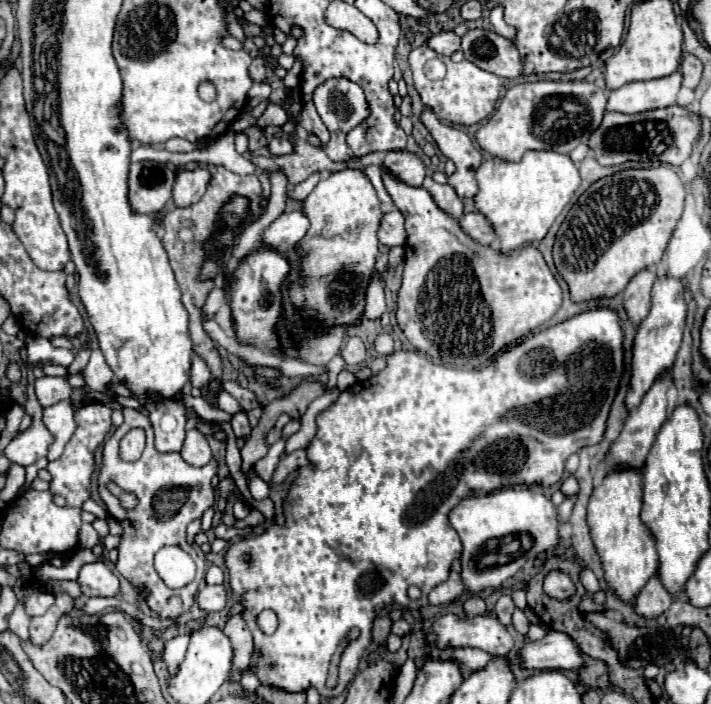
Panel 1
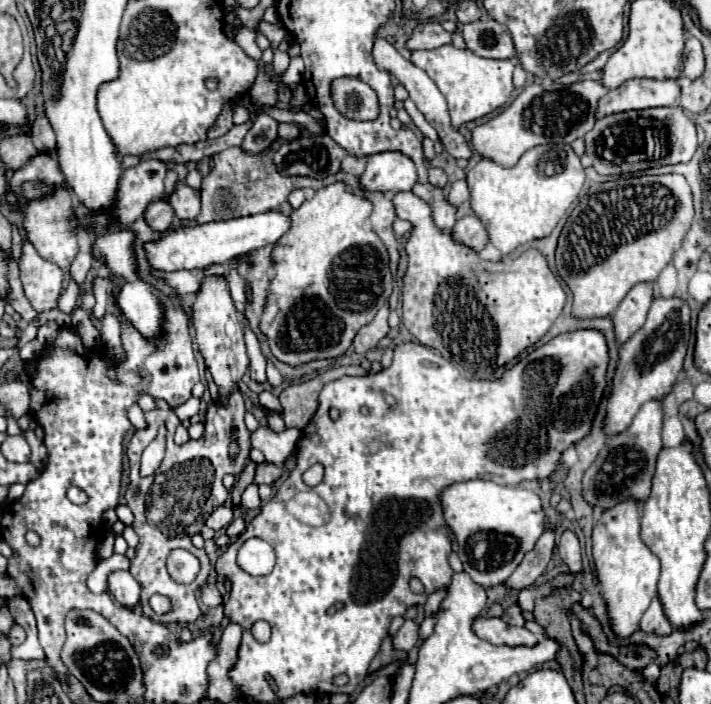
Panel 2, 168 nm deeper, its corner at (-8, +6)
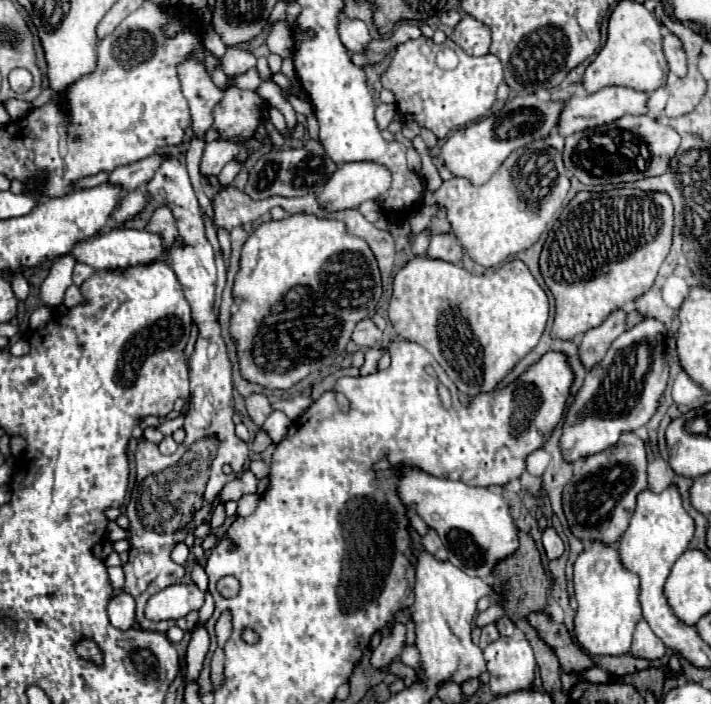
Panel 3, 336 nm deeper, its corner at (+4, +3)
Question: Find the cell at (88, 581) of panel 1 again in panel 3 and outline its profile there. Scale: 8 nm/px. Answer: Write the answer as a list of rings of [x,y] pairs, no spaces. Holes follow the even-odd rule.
[[[122,591],[118,595],[114,595],[108,603],[108,617],[110,617],[110,623],[118,629],[130,629],[134,623],[136,623],[136,605],[134,605],[134,599]]]

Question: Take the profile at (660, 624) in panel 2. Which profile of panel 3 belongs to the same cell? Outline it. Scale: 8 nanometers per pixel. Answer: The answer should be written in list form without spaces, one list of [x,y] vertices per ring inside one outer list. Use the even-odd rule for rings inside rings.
[[[644,619],[634,629],[634,641],[630,653],[644,659],[660,659],[666,653],[664,643],[654,635],[654,631]]]

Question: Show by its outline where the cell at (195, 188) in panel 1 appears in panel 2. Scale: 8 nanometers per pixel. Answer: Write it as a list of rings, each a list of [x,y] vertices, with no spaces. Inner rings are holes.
[[[178,184],[176,190],[170,194],[168,202],[174,208],[176,218],[182,220],[192,220],[200,212],[200,196],[188,184]]]

